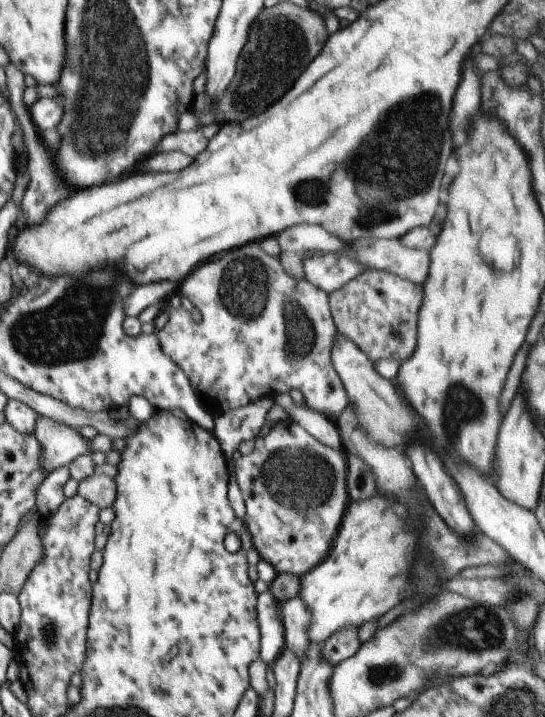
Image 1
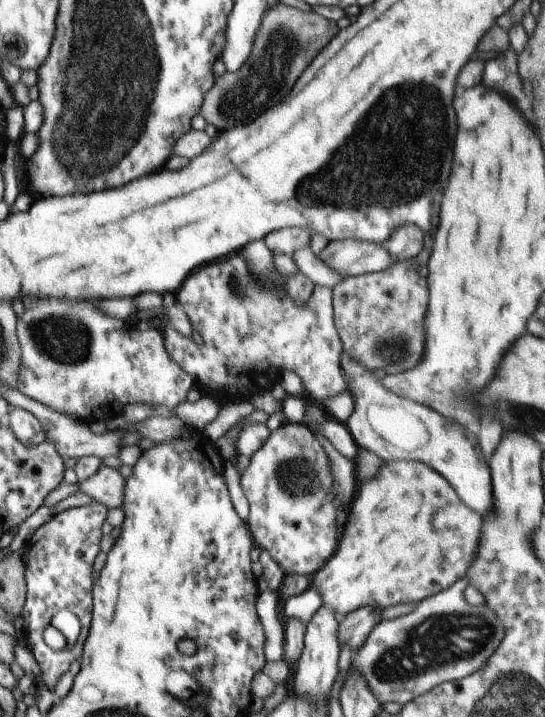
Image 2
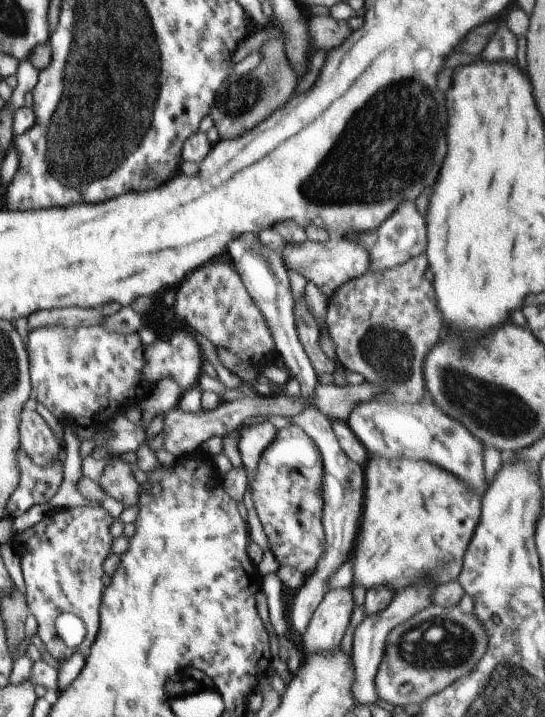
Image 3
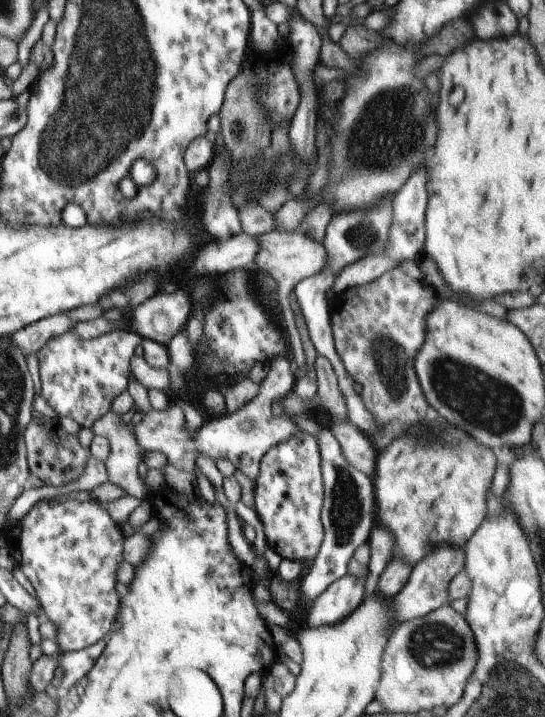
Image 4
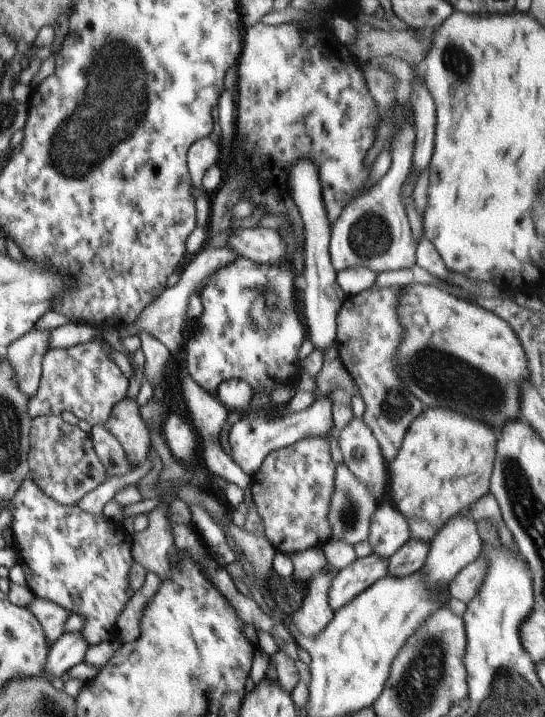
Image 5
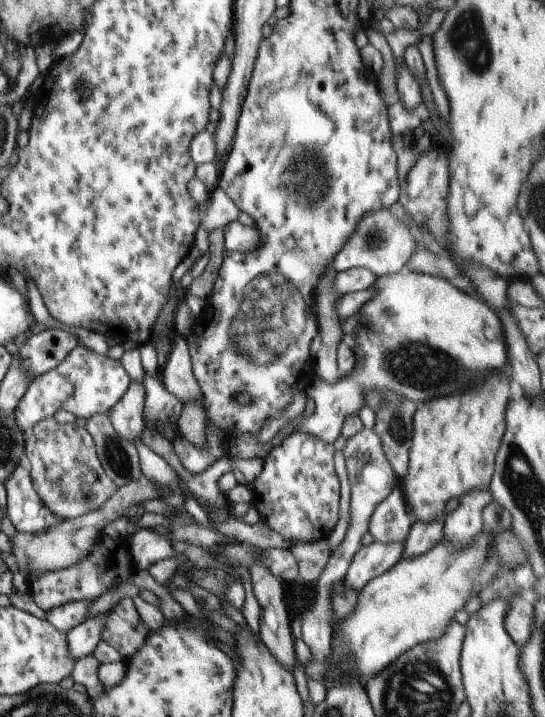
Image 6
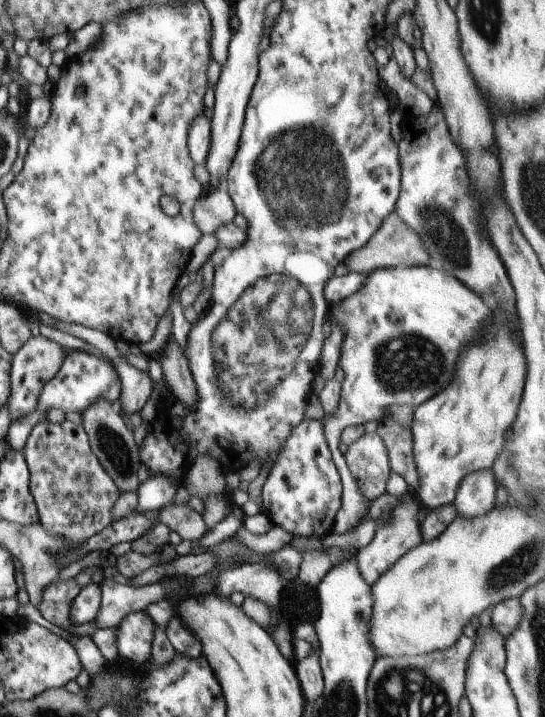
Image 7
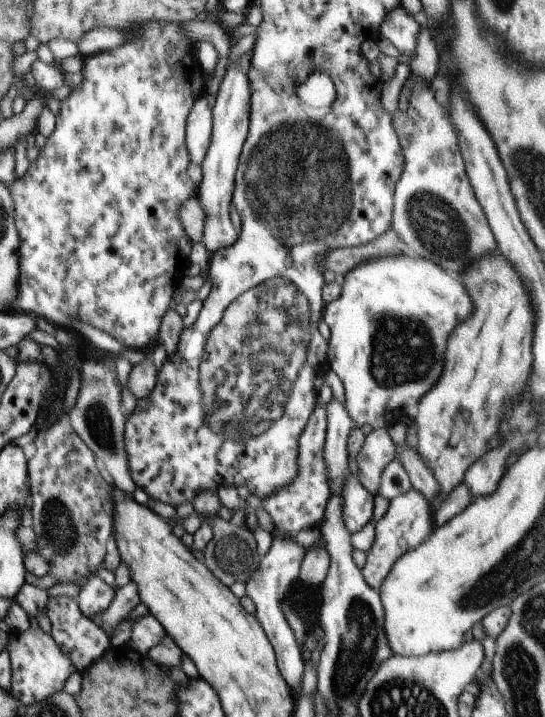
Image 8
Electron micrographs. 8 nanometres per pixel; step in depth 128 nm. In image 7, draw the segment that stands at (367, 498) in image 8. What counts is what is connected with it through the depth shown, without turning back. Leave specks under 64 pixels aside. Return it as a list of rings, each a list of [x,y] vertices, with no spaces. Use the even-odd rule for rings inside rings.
[[[429,264],[399,265],[398,267],[375,268],[366,273],[361,286],[353,294],[343,298],[337,305],[329,307],[327,320],[329,316],[335,319],[343,332],[337,364],[343,371],[344,377],[340,383],[336,410],[329,415],[325,413],[320,421],[331,461],[341,483],[341,500],[334,516],[332,532],[343,534],[358,525],[368,508],[366,498],[360,491],[356,480],[351,476],[344,456],[338,449],[341,431],[346,427],[363,425],[370,420],[371,422],[382,421],[391,404],[407,404],[413,408],[419,406],[431,398],[437,390],[441,390],[453,376],[453,364],[455,364],[455,356],[459,348],[467,344],[465,340],[471,342],[479,336],[481,328],[489,320],[489,310],[475,292],[465,288],[461,281],[450,274],[445,274],[441,269],[433,268]]]

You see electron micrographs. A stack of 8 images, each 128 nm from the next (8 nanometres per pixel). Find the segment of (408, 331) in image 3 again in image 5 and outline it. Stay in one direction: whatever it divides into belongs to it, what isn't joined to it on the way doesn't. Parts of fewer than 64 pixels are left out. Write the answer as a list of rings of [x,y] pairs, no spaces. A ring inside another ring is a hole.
[[[373,286],[345,297],[336,314],[333,345],[364,402],[365,411],[361,420],[371,429],[387,463],[396,457],[410,422],[424,409],[419,400],[402,386],[392,362],[402,335],[396,300],[403,289],[404,286],[391,286],[377,290]]]

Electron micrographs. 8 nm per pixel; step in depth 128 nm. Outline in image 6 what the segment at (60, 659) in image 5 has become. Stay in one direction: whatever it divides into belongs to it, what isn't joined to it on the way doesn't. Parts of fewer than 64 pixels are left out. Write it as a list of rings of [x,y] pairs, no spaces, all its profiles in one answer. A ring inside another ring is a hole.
[[[105,615],[91,616],[66,632],[68,651],[75,660],[93,652],[101,640],[105,623]]]

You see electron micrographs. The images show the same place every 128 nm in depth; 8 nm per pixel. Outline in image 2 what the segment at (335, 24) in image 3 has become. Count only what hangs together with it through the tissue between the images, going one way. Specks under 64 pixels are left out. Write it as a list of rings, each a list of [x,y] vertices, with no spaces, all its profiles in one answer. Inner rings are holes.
[[[279,3],[266,10],[260,24],[249,60],[243,62],[243,66],[239,68],[239,74],[221,74],[221,77],[214,80],[213,86],[203,94],[198,114],[203,117],[205,123],[213,125],[217,132],[231,129],[239,124],[250,124],[265,111],[265,108],[269,108],[269,106],[277,104],[281,98],[285,98],[285,94],[289,94],[297,76],[309,66],[313,56],[317,54],[311,50],[321,50],[337,32],[335,22],[325,20],[318,13],[301,12],[301,10]]]

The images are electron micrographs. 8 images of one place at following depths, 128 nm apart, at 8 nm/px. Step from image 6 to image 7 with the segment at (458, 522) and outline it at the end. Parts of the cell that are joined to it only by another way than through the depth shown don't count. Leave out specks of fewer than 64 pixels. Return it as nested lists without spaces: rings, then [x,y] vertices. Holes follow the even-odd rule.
[[[492,466],[466,474],[451,502],[456,516],[465,519],[485,514],[494,506],[496,488]]]

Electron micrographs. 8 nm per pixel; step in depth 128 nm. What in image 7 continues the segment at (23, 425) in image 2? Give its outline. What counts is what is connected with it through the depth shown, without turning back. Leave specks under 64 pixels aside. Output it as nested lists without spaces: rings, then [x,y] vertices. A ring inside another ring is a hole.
[[[66,419],[60,424],[44,420],[36,422],[27,435],[22,453],[28,466],[29,492],[36,506],[37,523],[41,525],[41,528],[75,547],[84,543],[93,534],[97,534],[112,521],[112,506],[117,500],[119,492],[113,484],[113,479],[105,474],[92,453],[81,424],[74,424]]]

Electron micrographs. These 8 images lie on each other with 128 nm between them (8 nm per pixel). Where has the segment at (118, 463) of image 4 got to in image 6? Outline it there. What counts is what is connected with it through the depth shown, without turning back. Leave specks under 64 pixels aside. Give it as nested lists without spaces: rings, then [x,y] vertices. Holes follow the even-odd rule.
[[[130,380],[123,396],[107,412],[113,428],[130,443],[133,443],[134,438],[140,439],[141,431],[145,428],[143,407],[143,385]]]

